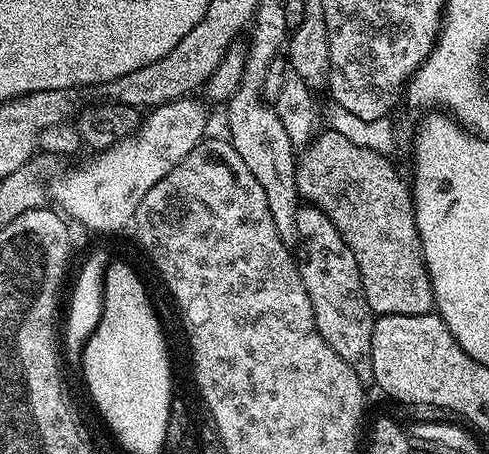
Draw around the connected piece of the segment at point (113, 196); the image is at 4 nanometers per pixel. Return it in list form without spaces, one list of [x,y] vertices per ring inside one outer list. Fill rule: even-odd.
[[[193,96],[179,97],[176,101],[169,101],[158,105],[145,114],[144,120],[130,137],[118,141],[112,147],[95,152],[94,158],[87,165],[74,165],[66,169],[54,182],[49,182],[48,197],[71,222],[79,221],[86,229],[95,229],[98,233],[114,233],[133,222],[136,207],[140,207],[140,199],[172,171],[207,136],[206,109]]]

